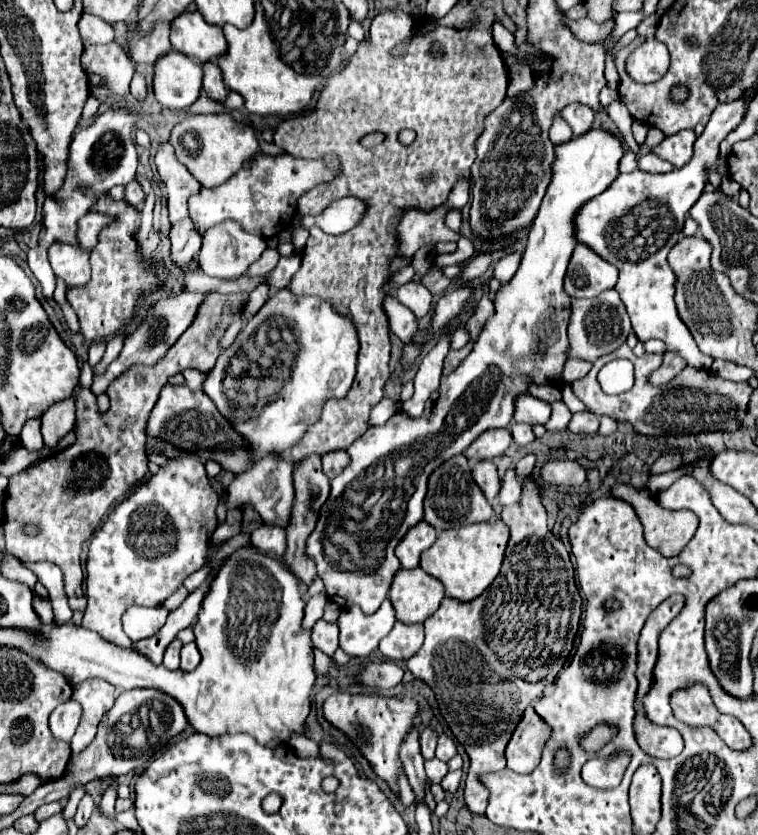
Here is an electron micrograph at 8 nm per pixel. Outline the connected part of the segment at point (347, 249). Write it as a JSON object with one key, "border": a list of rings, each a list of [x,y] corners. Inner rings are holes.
{"border":[[[477,5],[477,11],[481,15],[481,21],[471,29],[451,29],[451,27],[439,27],[429,35],[415,35],[421,21],[413,19],[411,15],[393,15],[379,13],[373,23],[367,41],[361,43],[359,51],[351,57],[349,65],[339,71],[337,75],[331,75],[327,81],[327,87],[323,89],[317,105],[313,111],[305,111],[305,115],[293,115],[285,119],[277,131],[275,131],[275,145],[285,149],[289,155],[299,159],[315,159],[325,153],[337,153],[343,165],[341,175],[329,183],[319,185],[309,191],[305,191],[299,197],[299,213],[301,215],[321,215],[331,201],[341,197],[357,197],[365,201],[367,211],[359,225],[355,225],[351,231],[343,235],[327,235],[319,227],[311,227],[309,241],[301,255],[301,267],[291,277],[289,289],[295,291],[309,291],[309,295],[319,295],[323,299],[329,299],[337,311],[351,317],[357,333],[359,333],[359,361],[357,361],[357,375],[353,381],[353,387],[349,389],[349,395],[341,401],[329,399],[325,403],[321,419],[307,429],[307,433],[291,447],[291,457],[295,467],[299,461],[303,461],[309,455],[325,455],[331,451],[339,451],[349,447],[353,439],[361,437],[369,429],[369,411],[383,399],[383,387],[389,379],[389,353],[391,353],[391,341],[389,341],[389,323],[383,309],[383,301],[387,293],[383,291],[385,283],[391,279],[389,265],[399,253],[399,241],[397,241],[397,225],[405,211],[409,209],[421,209],[421,211],[433,211],[447,203],[449,191],[453,189],[455,181],[461,175],[469,175],[469,169],[477,157],[475,153],[475,141],[483,133],[483,121],[485,117],[505,99],[507,85],[509,85],[509,73],[505,63],[501,63],[501,53],[493,43],[491,25],[495,21],[493,13],[485,9],[483,5]],[[403,41],[409,41],[411,47],[405,57],[395,59],[391,57],[391,49]],[[433,43],[443,45],[443,55],[435,57],[429,53],[429,47]],[[401,129],[413,129],[417,133],[417,139],[411,147],[403,147],[399,143],[399,131]],[[369,133],[383,133],[385,139],[381,145],[367,149],[359,141],[363,135]],[[423,173],[433,173],[435,179],[425,185],[421,181]]]}

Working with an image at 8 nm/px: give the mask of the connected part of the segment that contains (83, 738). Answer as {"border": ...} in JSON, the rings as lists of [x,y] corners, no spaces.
{"border":[[[87,679],[75,687],[73,699],[83,705],[83,715],[71,739],[71,751],[81,753],[93,741],[101,717],[115,703],[115,687],[101,679]]]}

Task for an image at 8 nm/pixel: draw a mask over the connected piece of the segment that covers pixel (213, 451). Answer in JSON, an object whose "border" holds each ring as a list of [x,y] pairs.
{"border":[[[165,385],[157,405],[151,411],[147,433],[161,437],[179,449],[203,449],[203,461],[213,459],[225,471],[239,475],[253,465],[253,451],[249,441],[233,429],[233,425],[217,411],[215,403],[203,391],[191,391],[185,385]]]}

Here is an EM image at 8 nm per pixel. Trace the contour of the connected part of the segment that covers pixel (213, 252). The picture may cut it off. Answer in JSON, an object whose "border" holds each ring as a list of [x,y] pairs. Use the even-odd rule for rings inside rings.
{"border":[[[227,219],[203,233],[203,247],[197,257],[199,257],[201,271],[207,273],[209,277],[235,279],[235,277],[241,277],[247,271],[247,267],[261,257],[265,249],[267,249],[265,239],[261,239],[259,235],[247,233],[239,223]]]}

